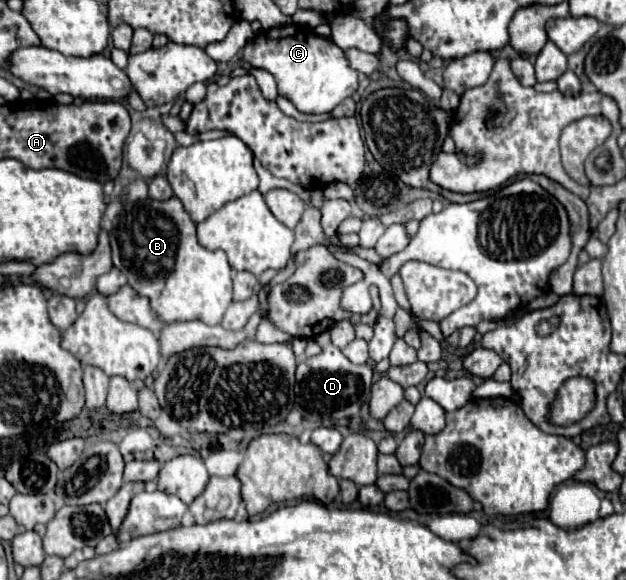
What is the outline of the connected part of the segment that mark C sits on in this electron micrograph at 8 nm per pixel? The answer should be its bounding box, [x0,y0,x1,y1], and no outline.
[244,23,358,113]

